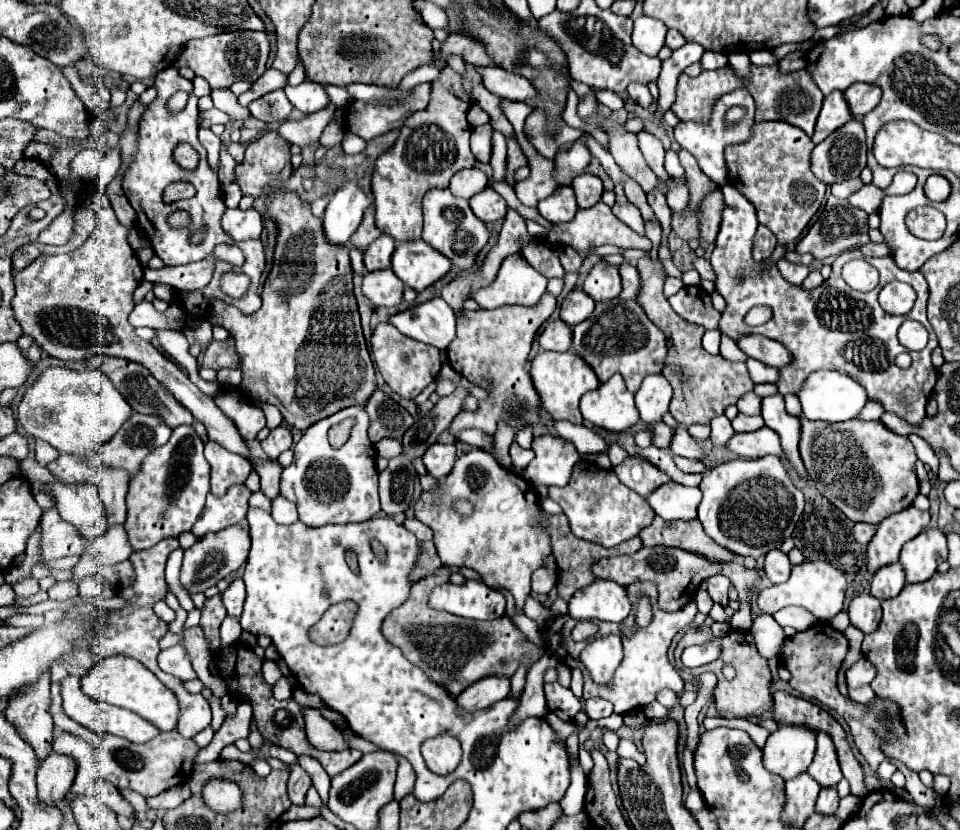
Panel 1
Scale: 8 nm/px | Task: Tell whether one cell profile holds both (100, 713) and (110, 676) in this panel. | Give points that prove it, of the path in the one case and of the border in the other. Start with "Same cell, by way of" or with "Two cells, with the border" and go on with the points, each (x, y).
Two cells, with the border (81, 678), (82, 690), (90, 698), (104, 704), (108, 703), (120, 708), (127, 708), (154, 724), (161, 731)

